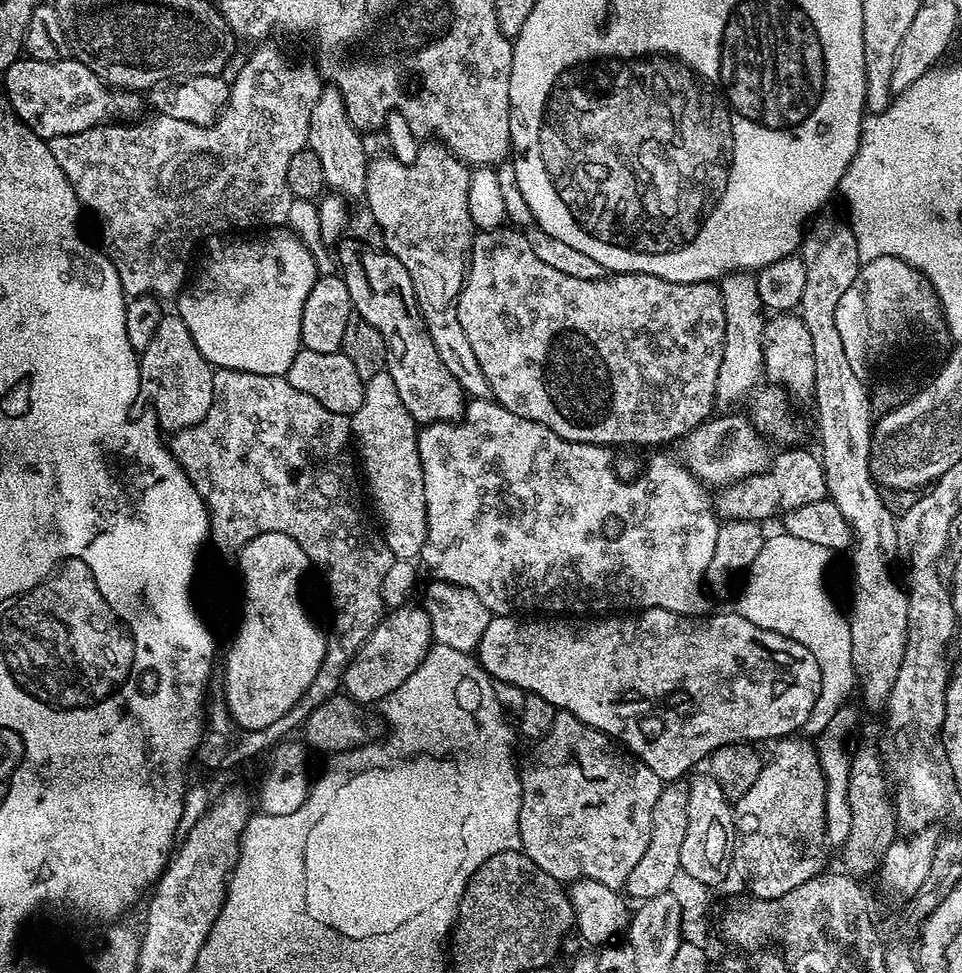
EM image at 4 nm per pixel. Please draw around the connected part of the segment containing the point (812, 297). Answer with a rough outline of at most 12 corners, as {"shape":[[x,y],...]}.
{"shape":[[843,219],[802,241],[828,496],[852,539],[859,691],[883,709],[906,654],[897,517],[868,469],[870,392],[834,322],[862,267]]}

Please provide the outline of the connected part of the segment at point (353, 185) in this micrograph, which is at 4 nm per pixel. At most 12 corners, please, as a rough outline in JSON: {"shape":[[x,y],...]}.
{"shape":[[338,89],[321,91],[307,147],[324,183],[364,195],[369,153]]}

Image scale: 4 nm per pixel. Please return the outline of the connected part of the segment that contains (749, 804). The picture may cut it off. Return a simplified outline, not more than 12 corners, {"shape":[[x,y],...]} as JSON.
{"shape":[[775,741],[735,801],[732,862],[753,897],[825,871],[819,754]]}

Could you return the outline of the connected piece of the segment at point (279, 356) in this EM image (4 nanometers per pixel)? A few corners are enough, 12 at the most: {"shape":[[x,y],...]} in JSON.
{"shape":[[287,227],[212,238],[178,315],[213,369],[283,376],[318,271]]}

